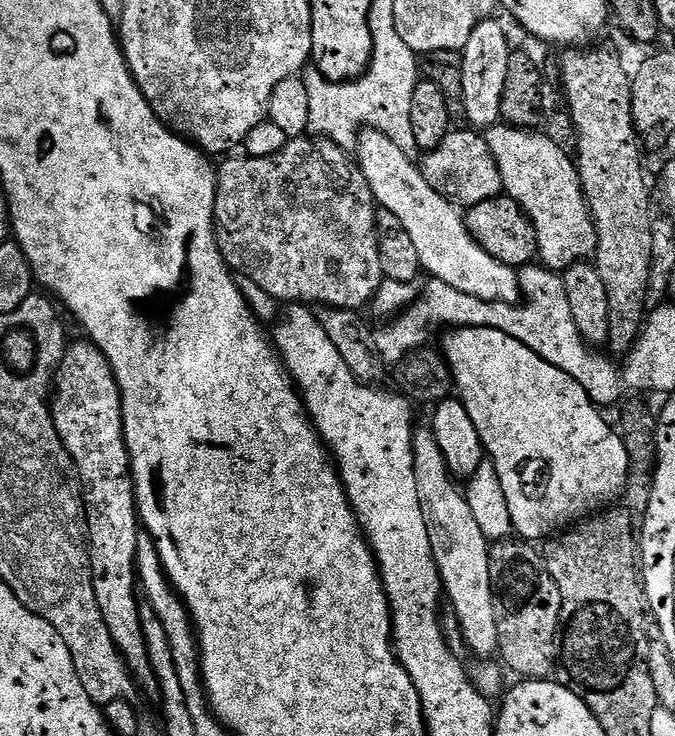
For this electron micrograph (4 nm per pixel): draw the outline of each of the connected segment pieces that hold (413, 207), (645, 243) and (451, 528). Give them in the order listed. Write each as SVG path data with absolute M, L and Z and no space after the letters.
M366 128L358 137L354 156L366 182L370 182L377 205L390 210L390 214L395 214L402 226L406 226L414 247L418 249L420 267L425 273L429 272L427 275L431 279L446 282L446 286L454 286L454 290L482 298L483 301L502 301L515 305L521 301L519 273L496 258L491 258L486 250L474 242L464 224L461 209L438 194L430 182L426 182L417 161L412 161L409 153L394 146L386 134Z
M572 46L567 49L564 61L560 64L560 76L564 79L564 92L568 95L567 111L571 115L572 127L574 129L574 142L576 138L576 152L574 159L576 169L582 182L584 197L588 203L588 209L592 215L592 221L596 227L596 254L594 263L598 274L602 278L602 283L606 286L606 298L610 298L610 334L608 335L607 347L612 348L613 357L620 356L623 352L628 352L632 347L637 347L638 339L641 337L646 313L649 311L648 304L648 287L652 284L652 247L655 246L656 240L652 237L652 196L648 193L648 180L644 177L644 160L640 157L641 141L638 139L636 123L632 117L632 76L630 72L624 69L624 64L620 61L620 56L616 52L611 52L608 48L592 48L596 46Z
M417 427L412 434L412 445L414 446L414 482L418 482L418 502L422 506L422 518L426 522L426 534L430 538L430 546L432 547L432 557L436 563L436 568L440 572L440 582L443 591L446 593L446 600L452 603L451 613L460 623L460 633L463 641L467 644L472 652L477 652L477 657L492 658L497 655L500 646L500 635L498 634L498 618L496 617L496 591L492 588L492 579L490 578L490 554L492 553L490 541L486 538L486 534L482 534L482 526L478 526L478 518L474 518L474 510L470 506L467 495L462 491L461 485L457 483L451 472L446 466L446 458L442 458L442 450L438 450L438 442L434 438L431 427Z

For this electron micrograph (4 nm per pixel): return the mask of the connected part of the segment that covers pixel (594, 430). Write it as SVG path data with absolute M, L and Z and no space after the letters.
M454 328L447 334L449 336L445 338L444 348L442 347L443 358L450 371L452 371L452 383L458 393L458 398L466 406L466 414L470 414L470 422L474 422L474 430L478 430L478 434L482 438L487 459L498 470L498 482L502 486L502 494L506 494L506 502L510 506L512 530L521 541L547 541L549 538L565 531L569 526L615 505L625 495L628 482L629 456L624 439L615 427L612 429L604 421L604 416L600 413L603 411L593 404L592 399L586 394L586 390L582 390L582 386L578 386L578 382L574 382L574 378L570 378L570 374L558 370L558 366L550 366L550 362L546 362L538 354L534 354L534 350L530 350L525 344L518 342L518 338L510 338L510 334L506 334L502 330Z

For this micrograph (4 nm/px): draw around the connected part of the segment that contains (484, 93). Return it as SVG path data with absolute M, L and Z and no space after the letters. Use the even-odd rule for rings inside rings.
M496 18L484 20L470 34L470 42L462 49L464 61L462 62L462 98L464 99L465 121L469 120L471 127L476 130L487 130L501 123L500 111L502 110L502 92L506 83L506 68L509 65L509 59L513 49L508 46L508 36L504 33L502 25L496 21Z

